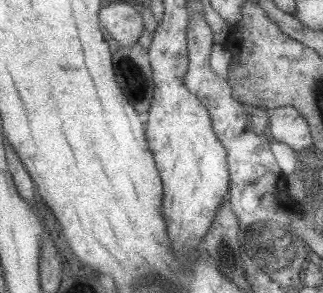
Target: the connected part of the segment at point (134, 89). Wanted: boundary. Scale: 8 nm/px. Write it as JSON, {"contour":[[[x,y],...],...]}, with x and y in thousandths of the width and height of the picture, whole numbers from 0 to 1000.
{"contour":[[[424,147],[402,157],[368,157],[362,174],[347,181],[347,232],[356,276],[381,324],[446,420],[458,403],[477,300],[471,235],[452,167]]]}

